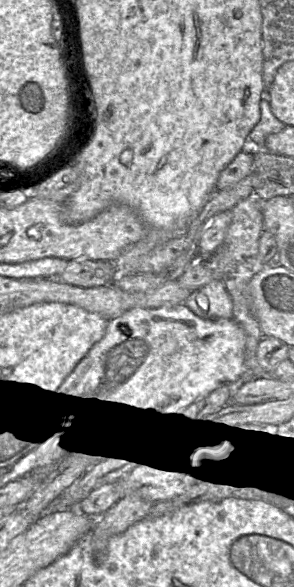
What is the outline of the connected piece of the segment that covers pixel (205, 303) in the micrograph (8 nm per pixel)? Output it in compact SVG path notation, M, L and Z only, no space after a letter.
M220 280L193 290L184 305L202 319L233 318L232 300Z

